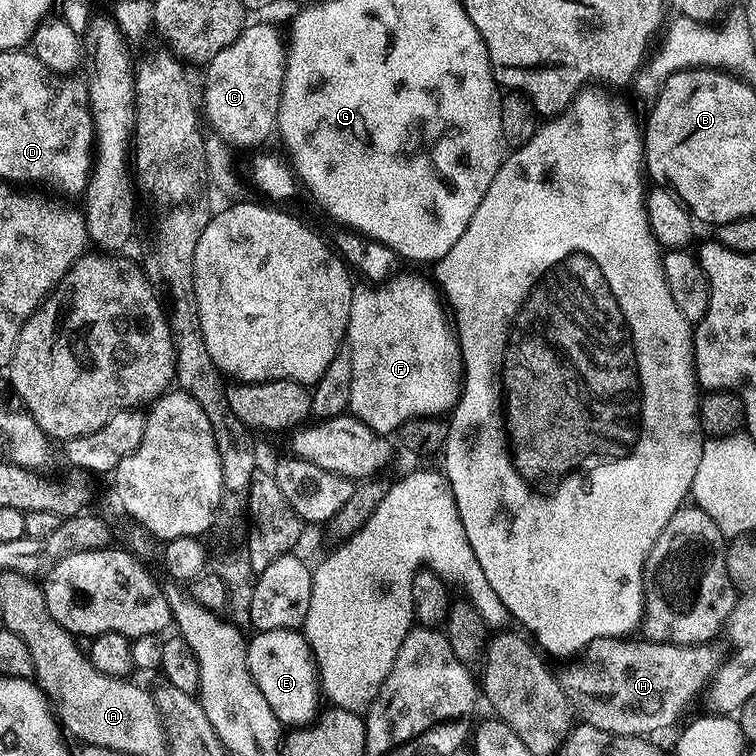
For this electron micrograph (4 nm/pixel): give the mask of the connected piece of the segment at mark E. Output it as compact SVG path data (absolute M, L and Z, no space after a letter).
M295 628L266 630L265 632L256 632L253 637L248 640L248 669L258 686L258 690L262 690L266 702L270 702L270 710L274 710L274 714L284 726L303 726L312 723L313 720L317 719L318 709L322 704L322 693L316 659L312 656L303 631Z

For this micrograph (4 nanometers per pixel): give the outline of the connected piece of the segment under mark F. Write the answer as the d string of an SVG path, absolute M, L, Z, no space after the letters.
M414 276L392 279L377 286L368 286L372 288L357 287L353 291L346 337L346 351L350 354L352 363L348 403L351 415L370 426L370 430L381 434L395 433L410 418L443 417L451 413L460 401L460 389L464 383L460 344L456 341L449 317L437 293L432 293Z

